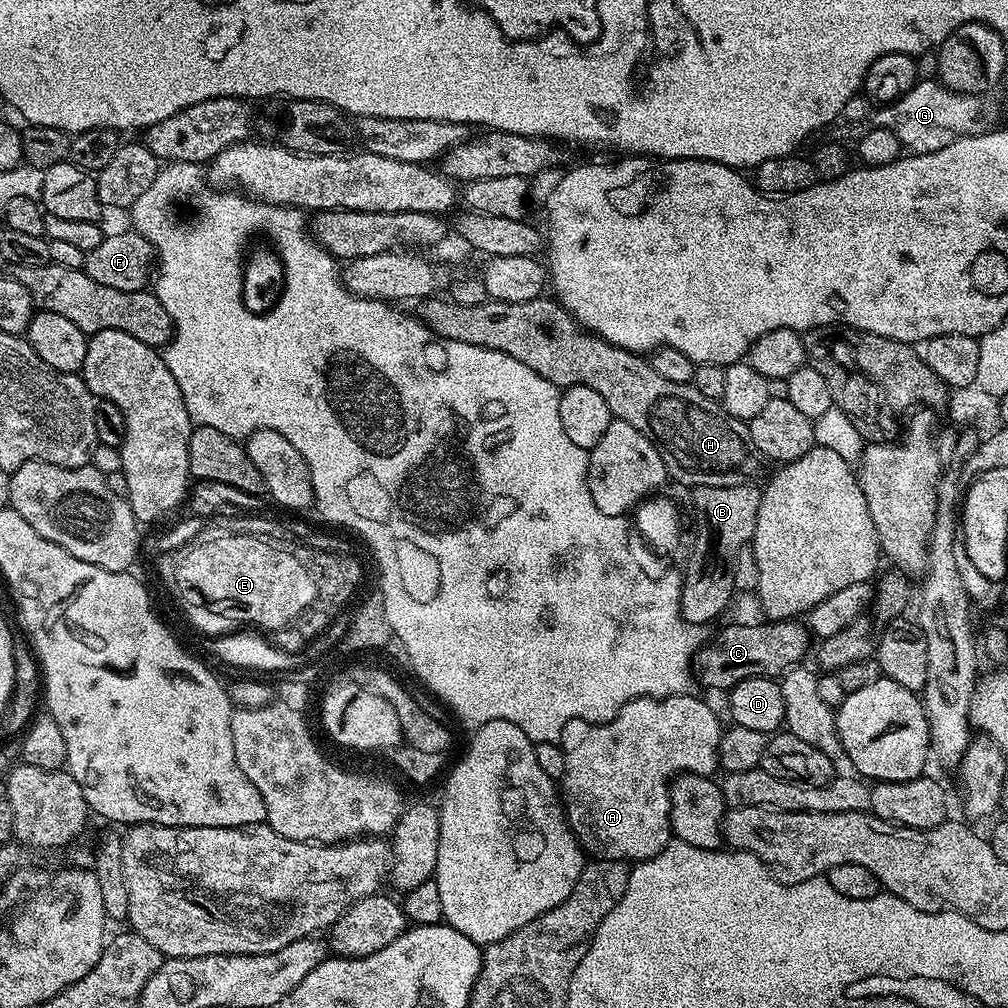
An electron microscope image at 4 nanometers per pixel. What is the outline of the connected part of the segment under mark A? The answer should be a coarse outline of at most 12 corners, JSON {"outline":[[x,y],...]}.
{"outline":[[692,695],[566,722],[564,815],[589,857],[674,839],[672,781],[721,767]]}

